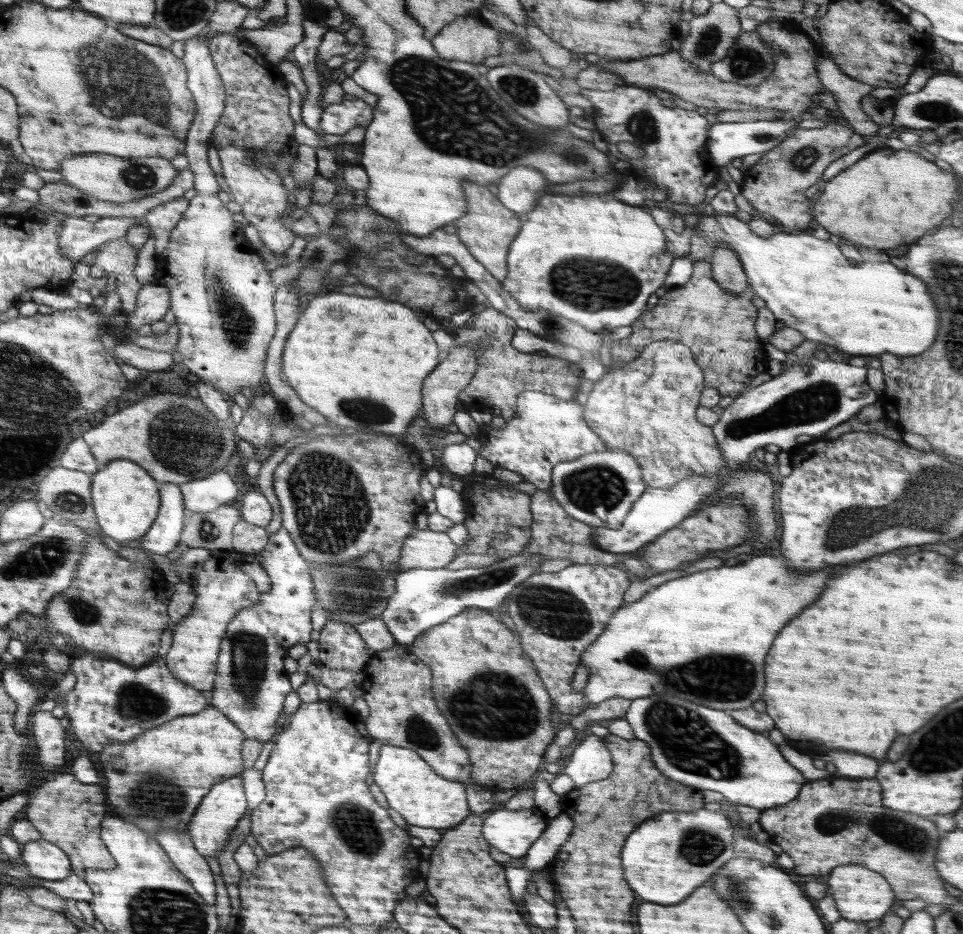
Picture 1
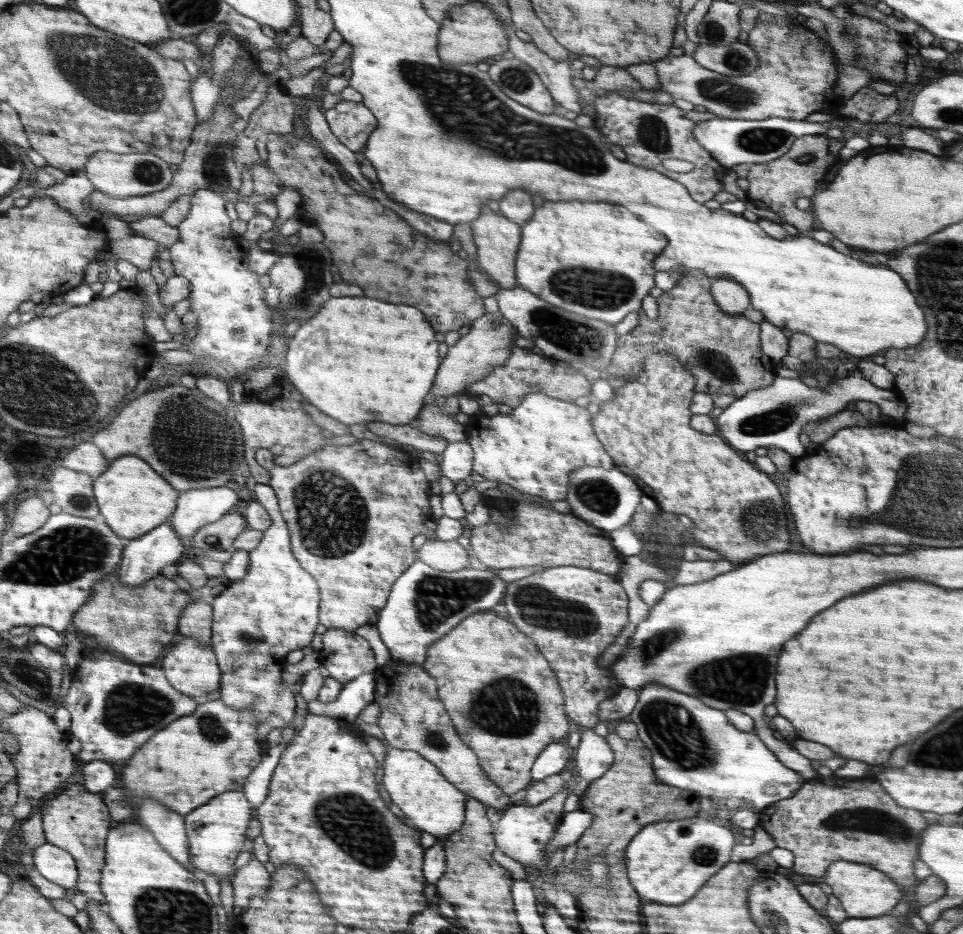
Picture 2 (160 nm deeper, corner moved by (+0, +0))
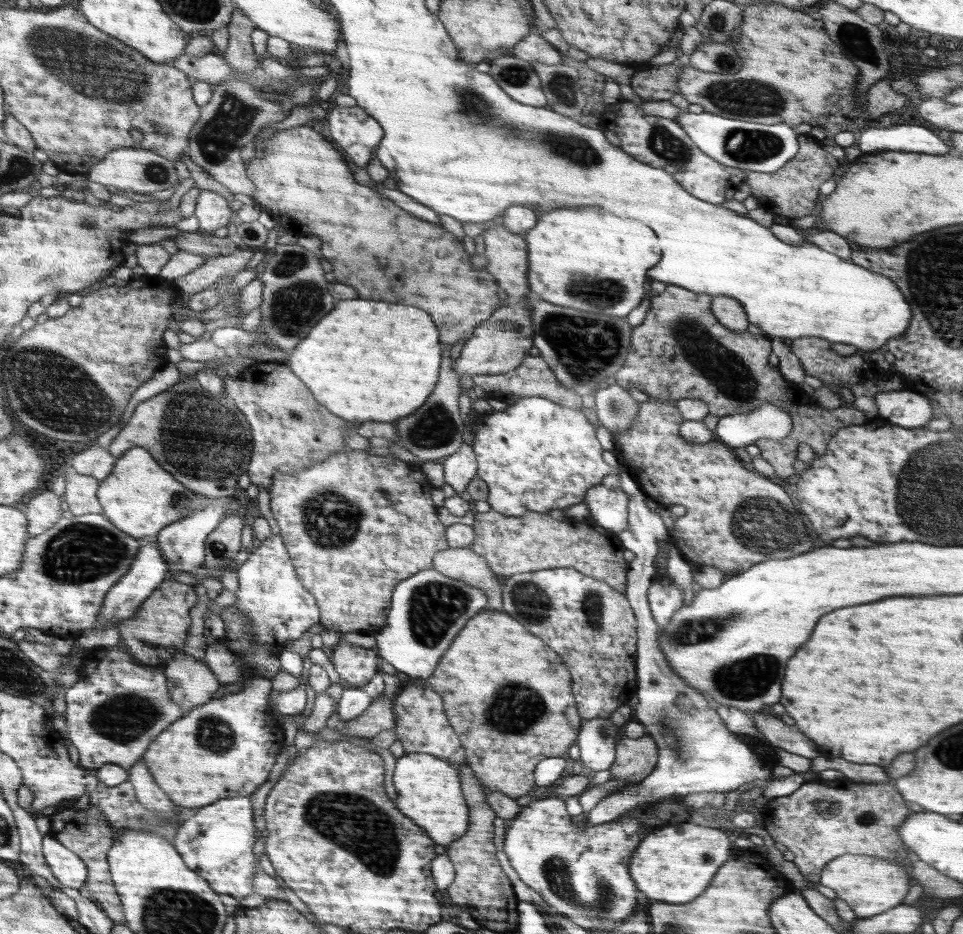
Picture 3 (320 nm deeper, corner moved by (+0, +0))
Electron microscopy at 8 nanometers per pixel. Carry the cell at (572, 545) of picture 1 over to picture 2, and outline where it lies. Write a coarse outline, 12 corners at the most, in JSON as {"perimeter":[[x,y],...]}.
{"perimeter":[[518,503],[510,531],[467,532],[496,570],[572,565],[618,577],[604,530],[554,507]]}

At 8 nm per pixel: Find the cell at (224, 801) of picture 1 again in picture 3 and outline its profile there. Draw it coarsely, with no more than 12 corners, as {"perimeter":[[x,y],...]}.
{"perimeter":[[249,797],[201,807],[172,839],[233,905],[254,893]]}

